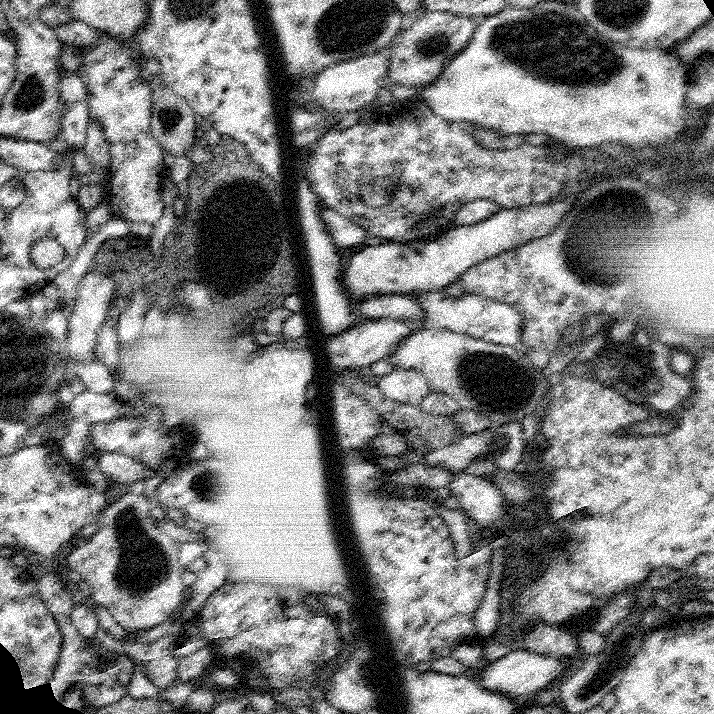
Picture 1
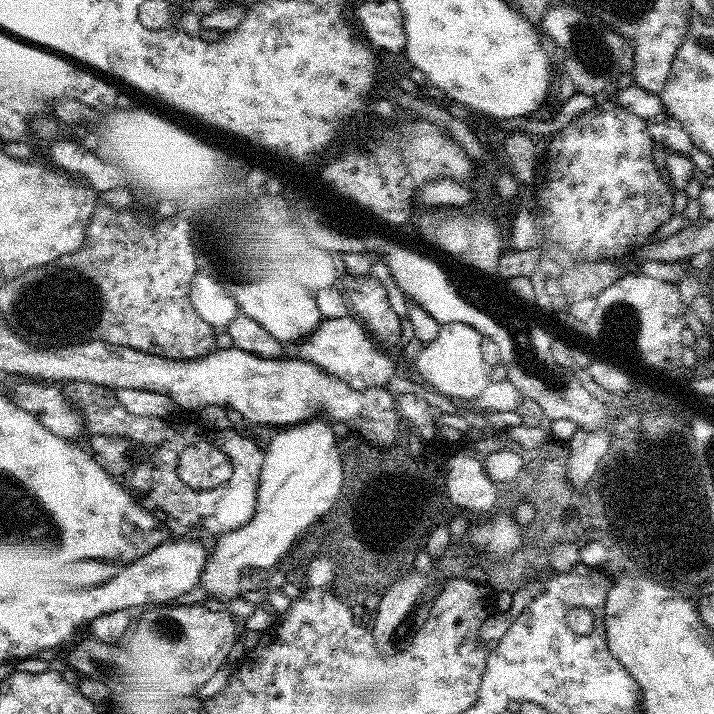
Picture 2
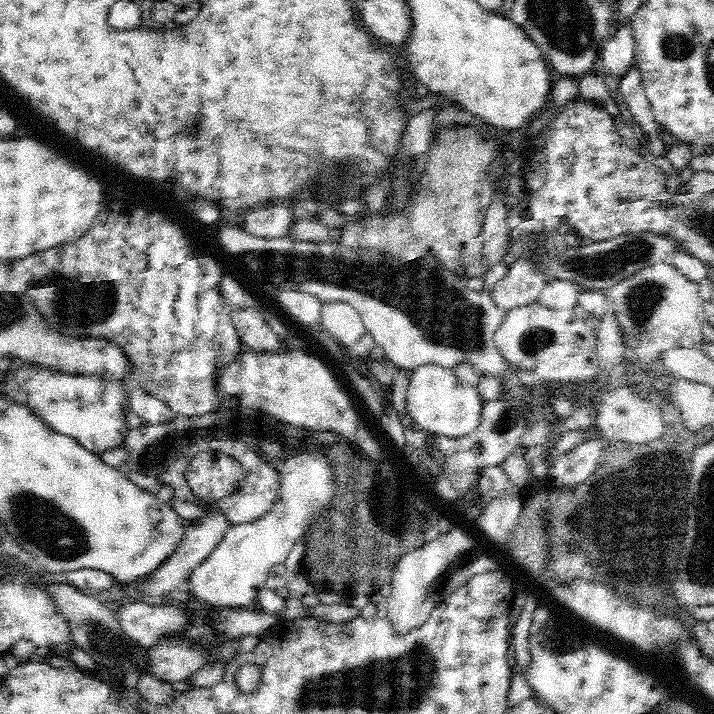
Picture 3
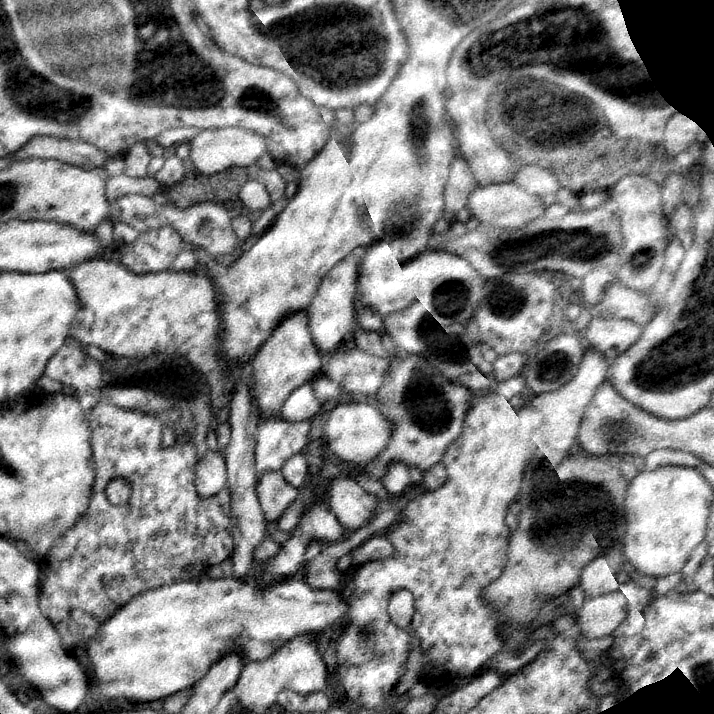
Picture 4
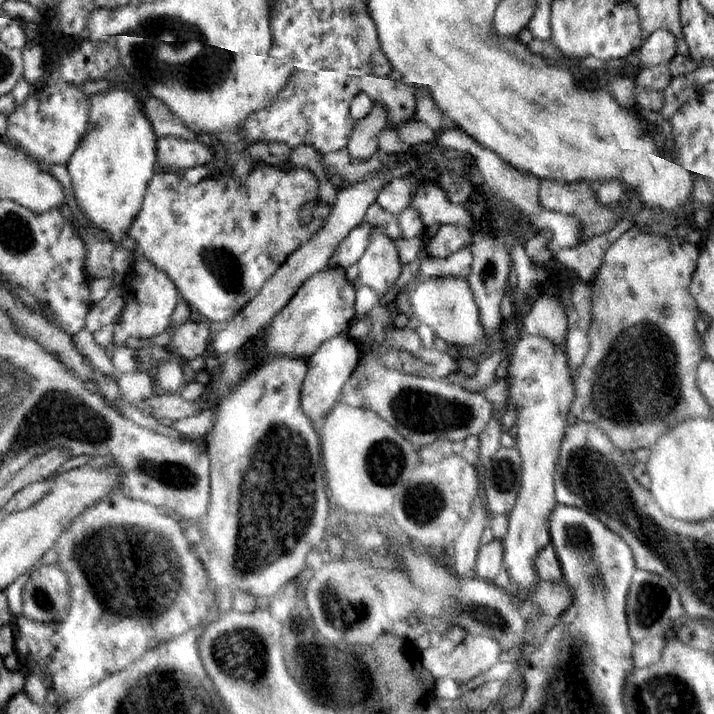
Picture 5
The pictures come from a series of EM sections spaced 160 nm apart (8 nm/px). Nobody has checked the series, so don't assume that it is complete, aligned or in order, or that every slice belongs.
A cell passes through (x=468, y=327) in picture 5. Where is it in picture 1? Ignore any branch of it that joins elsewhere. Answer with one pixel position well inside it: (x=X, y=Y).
(x=407, y=386)

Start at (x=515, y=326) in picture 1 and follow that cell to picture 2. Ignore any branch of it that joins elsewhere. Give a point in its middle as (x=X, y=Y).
(x=215, y=305)

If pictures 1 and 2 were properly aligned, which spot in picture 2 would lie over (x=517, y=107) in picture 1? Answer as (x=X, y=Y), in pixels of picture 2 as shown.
(x=66, y=468)

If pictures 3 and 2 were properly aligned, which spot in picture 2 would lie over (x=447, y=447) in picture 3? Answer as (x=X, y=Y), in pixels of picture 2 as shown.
(x=459, y=412)

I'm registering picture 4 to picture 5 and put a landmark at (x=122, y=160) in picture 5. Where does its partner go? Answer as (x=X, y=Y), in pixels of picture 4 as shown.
(x=29, y=322)

